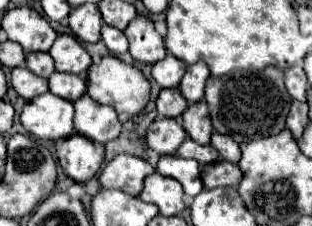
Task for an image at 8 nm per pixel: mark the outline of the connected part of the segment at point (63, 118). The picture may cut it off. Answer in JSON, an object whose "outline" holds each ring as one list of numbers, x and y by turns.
{"outline":[[45,92,23,106,21,124,35,138,43,140,67,138,75,132,73,104,51,92]]}

